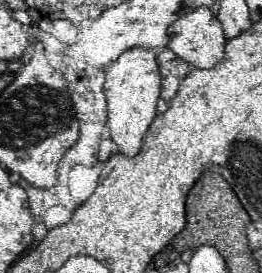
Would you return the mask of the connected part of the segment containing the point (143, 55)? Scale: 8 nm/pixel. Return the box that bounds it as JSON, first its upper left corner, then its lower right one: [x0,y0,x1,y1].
[105,47,161,155]

